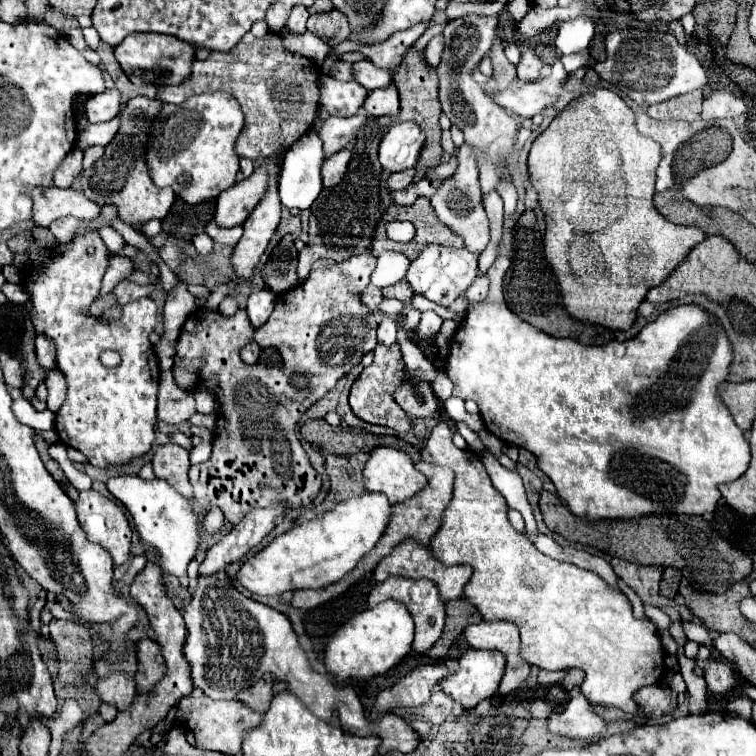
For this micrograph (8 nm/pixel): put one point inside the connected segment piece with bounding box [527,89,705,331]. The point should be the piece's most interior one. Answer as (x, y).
(591, 160)

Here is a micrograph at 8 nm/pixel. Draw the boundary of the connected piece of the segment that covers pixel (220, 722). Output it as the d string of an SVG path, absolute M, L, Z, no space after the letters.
M185 697L179 705L185 713L185 725L193 731L195 747L207 749L207 751L219 751L225 755L239 755L241 753L241 743L243 735L251 731L251 727L257 727L263 721L263 715L251 711L239 701L213 701L209 697L199 697L199 699L189 699Z

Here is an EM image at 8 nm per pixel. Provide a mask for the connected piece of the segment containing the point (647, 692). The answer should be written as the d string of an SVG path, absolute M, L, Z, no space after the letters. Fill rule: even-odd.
M647 685L639 689L633 699L643 715L647 715L647 719L669 715L677 705L677 697L673 699L673 693L667 685Z

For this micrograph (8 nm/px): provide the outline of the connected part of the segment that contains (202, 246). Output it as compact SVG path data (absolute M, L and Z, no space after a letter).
M205 233L203 235L197 235L193 239L193 243L195 243L195 249L197 249L199 255L209 255L213 251L214 241L211 241Z

